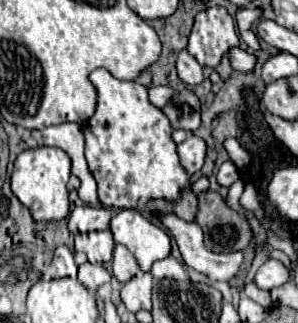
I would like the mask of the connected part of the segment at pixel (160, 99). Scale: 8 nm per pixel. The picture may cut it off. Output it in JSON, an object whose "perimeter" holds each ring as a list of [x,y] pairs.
{"perimeter":[[[151,85],[149,89],[149,101],[155,105],[155,107],[163,107],[169,99],[171,99],[171,95],[173,95],[173,89],[169,89],[169,87],[165,87],[165,85]]]}

